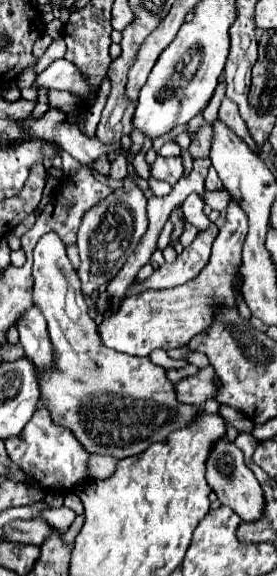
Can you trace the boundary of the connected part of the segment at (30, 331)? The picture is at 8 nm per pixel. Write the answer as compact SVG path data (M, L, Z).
M33 307L19 319L17 323L19 335L21 335L21 345L25 349L25 355L41 369L53 369L53 351L51 351L51 339L45 329L45 317L43 313Z

